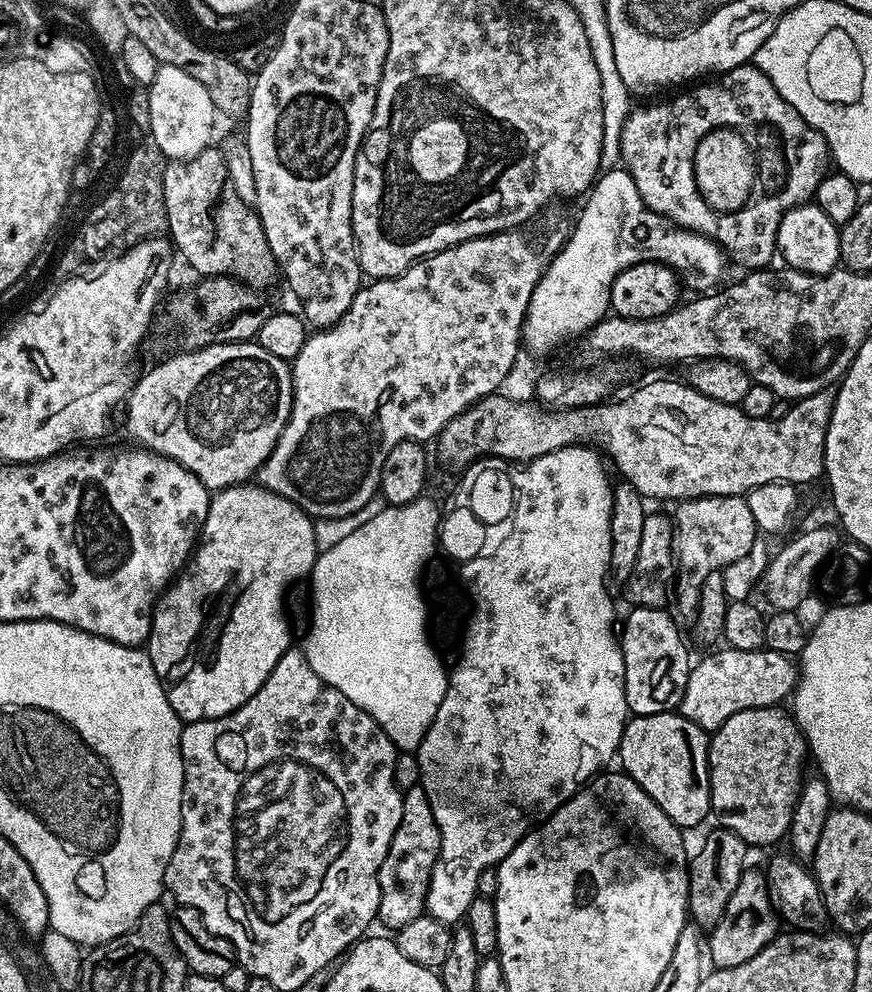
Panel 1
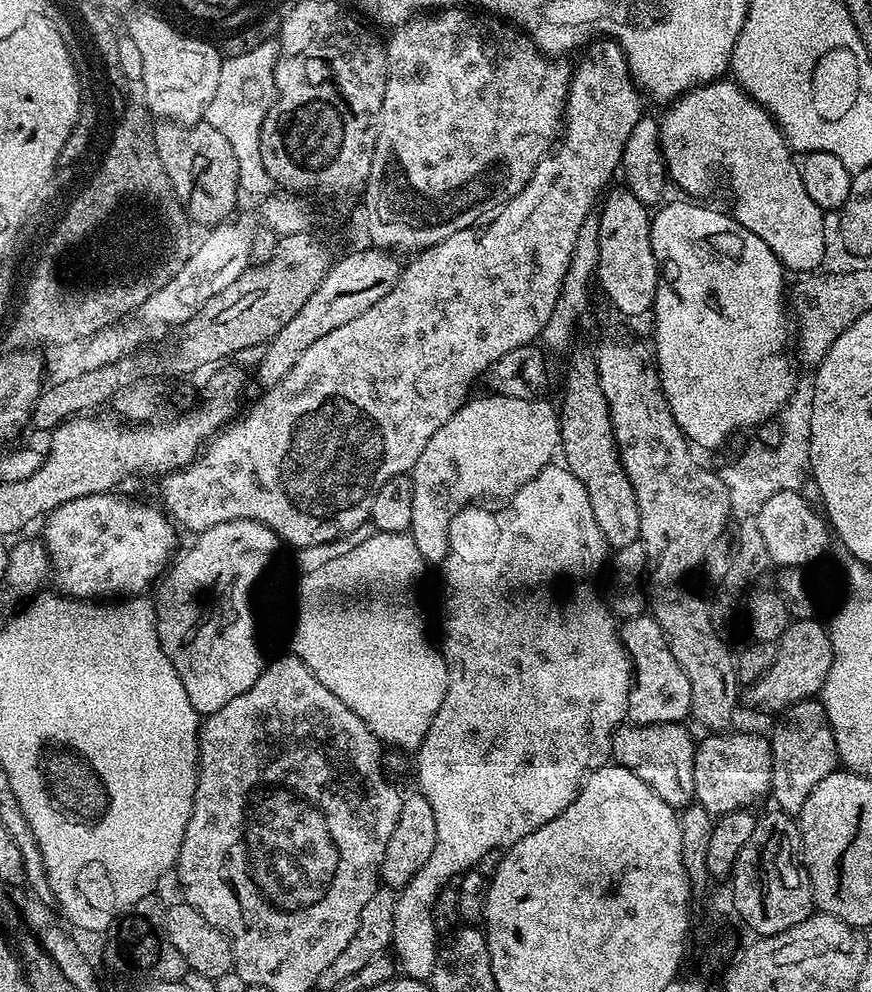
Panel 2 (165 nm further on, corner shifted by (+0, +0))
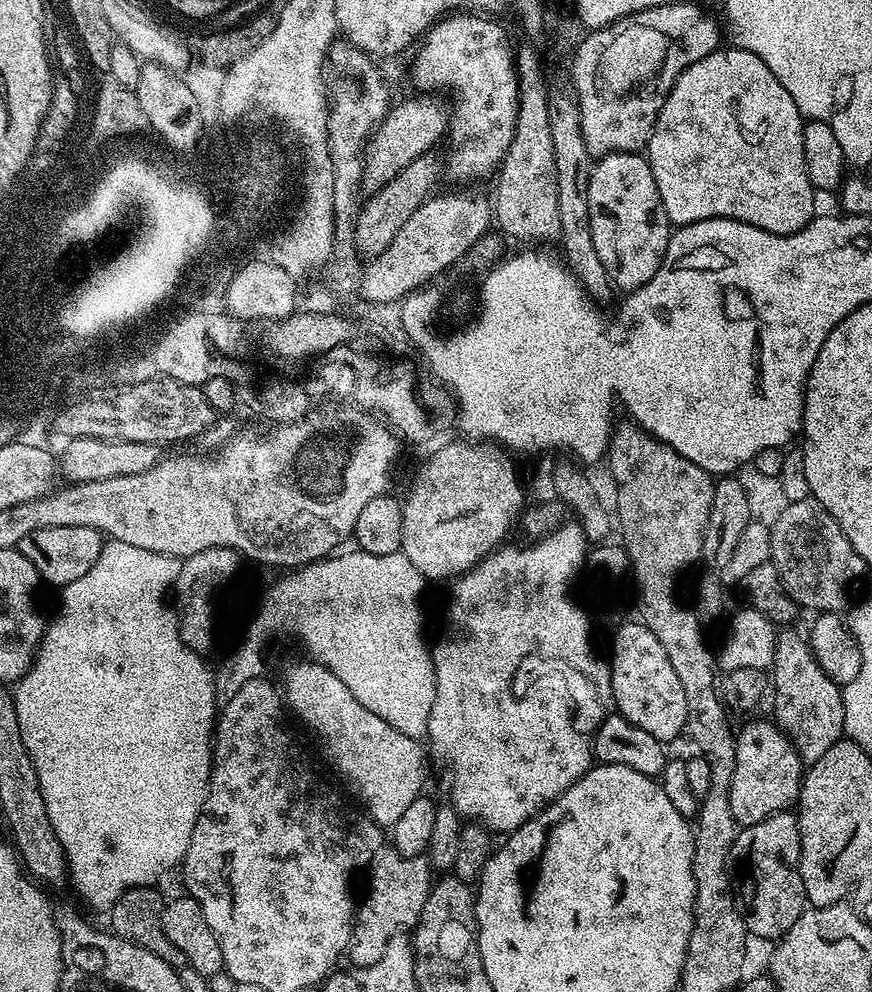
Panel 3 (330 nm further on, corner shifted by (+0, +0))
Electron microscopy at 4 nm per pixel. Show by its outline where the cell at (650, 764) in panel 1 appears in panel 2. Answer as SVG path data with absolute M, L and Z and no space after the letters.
M625 723L617 728L612 736L611 759L617 765L630 770L662 802L666 802L672 808L684 810L696 800L694 790L694 754L697 741L692 740L690 733L684 729L683 723L678 724L634 724Z

